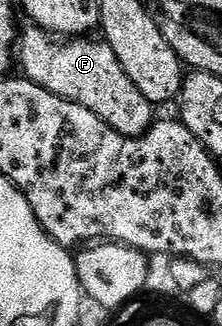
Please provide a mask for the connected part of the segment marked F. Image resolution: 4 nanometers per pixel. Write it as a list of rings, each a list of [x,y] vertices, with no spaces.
[[[29,25],[29,28],[22,30],[19,35],[19,67],[22,67],[24,78],[29,79],[35,85],[55,93],[72,103],[83,105],[83,109],[91,109],[111,129],[123,133],[127,137],[139,137],[146,135],[155,122],[155,104],[147,101],[143,93],[135,87],[135,81],[123,71],[123,65],[119,65],[119,57],[115,57],[115,49],[111,45],[97,37],[54,37],[43,28],[36,25]]]

